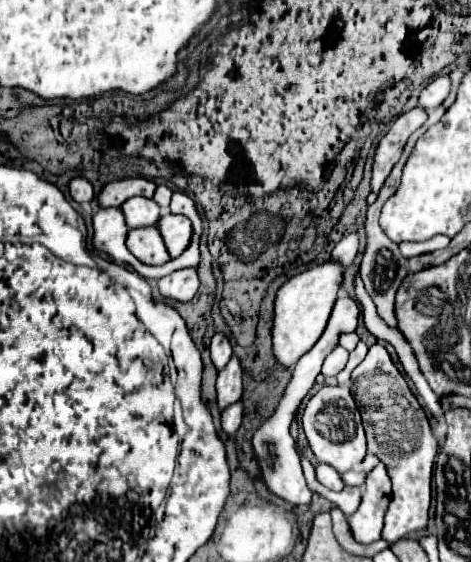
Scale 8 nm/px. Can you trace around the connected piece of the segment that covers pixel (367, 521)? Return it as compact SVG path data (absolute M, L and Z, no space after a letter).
M379 463L365 481L365 493L359 509L349 517L351 531L359 543L373 543L381 539L383 515L391 499L391 479L387 467Z

